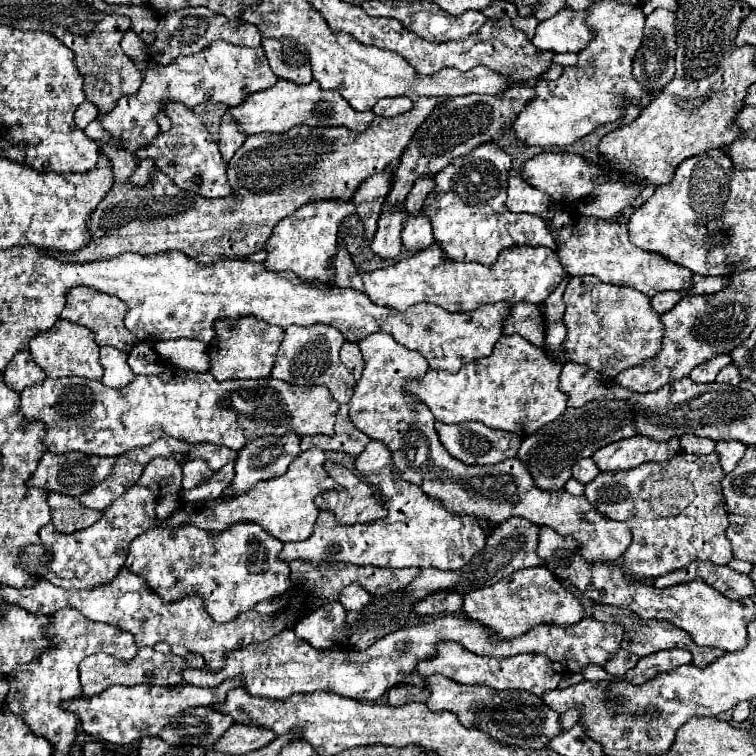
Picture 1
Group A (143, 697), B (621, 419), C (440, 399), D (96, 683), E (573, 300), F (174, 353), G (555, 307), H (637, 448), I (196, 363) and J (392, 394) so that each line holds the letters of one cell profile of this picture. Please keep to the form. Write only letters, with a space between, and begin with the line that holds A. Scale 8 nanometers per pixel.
A
B
C
D
E
F I
G
H
J

